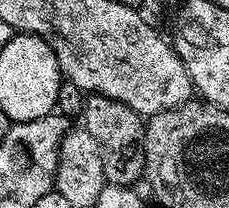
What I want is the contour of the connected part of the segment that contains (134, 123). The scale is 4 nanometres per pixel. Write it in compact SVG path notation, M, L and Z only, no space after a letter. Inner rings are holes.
M90 95L83 113L85 131L99 142L99 158L103 158L103 174L106 184L128 188L136 185L145 175L145 120L131 106L115 98Z

